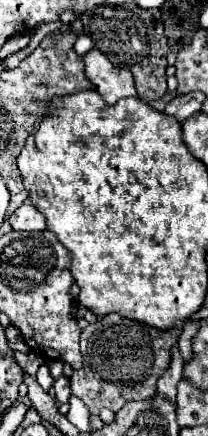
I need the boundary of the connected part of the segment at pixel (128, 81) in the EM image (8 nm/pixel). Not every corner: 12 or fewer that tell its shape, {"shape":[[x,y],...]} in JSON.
{"shape":[[104,54],[84,56],[86,76],[106,100],[138,96],[132,72]]}

